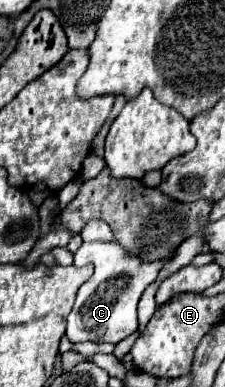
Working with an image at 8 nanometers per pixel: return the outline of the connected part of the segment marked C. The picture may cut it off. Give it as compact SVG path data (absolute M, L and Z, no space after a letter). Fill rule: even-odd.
M116 241L112 243L82 243L74 253L74 265L94 265L94 275L80 287L72 313L68 315L66 337L72 343L118 343L138 329L136 305L150 283L156 281L164 261L144 263L138 257L128 257Z

